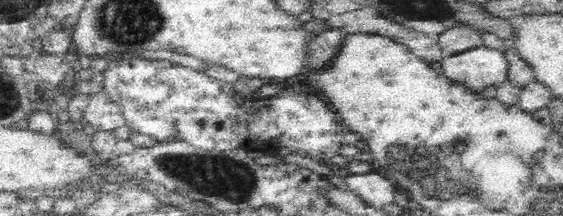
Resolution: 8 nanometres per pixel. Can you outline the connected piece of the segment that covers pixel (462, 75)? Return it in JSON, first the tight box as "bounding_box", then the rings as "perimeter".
{"bounding_box":[442,43,509,93],"perimeter":[[[489,43],[452,57],[443,58],[442,73],[452,82],[480,93],[486,87],[507,81],[509,64],[502,47]]]}

